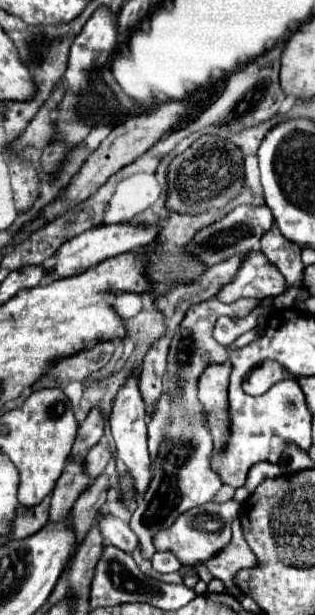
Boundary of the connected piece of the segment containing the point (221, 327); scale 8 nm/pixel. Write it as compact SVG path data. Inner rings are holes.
M268 309L254 311L254 313L250 313L248 317L240 319L240 321L232 321L230 317L218 317L218 321L216 321L216 325L214 325L214 339L216 339L220 345L228 347L238 335L242 335L244 331L254 329L254 327L256 327L256 319L258 319L258 315L262 315L262 313L268 313Z

